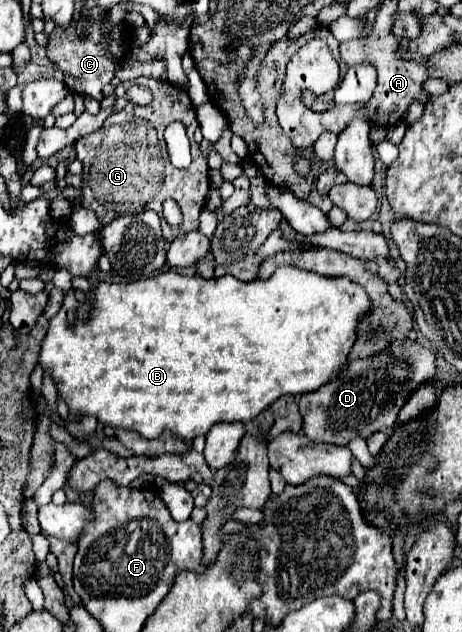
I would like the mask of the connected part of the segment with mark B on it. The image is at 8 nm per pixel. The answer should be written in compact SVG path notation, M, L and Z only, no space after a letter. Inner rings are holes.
M280 266L268 280L256 278L252 282L242 282L230 274L222 278L204 280L200 276L182 276L176 272L158 274L154 278L130 282L130 284L102 282L98 284L94 292L94 310L88 322L82 322L74 316L76 306L78 306L76 298L68 294L64 298L62 310L52 320L49 320L48 334L42 342L40 358L38 358L40 366L54 376L58 392L66 400L70 412L78 416L96 416L100 424L110 424L112 428L134 430L144 438L156 438L162 434L164 428L168 428L170 432L182 436L188 442L192 442L196 436L206 434L212 428L212 424L218 424L218 422L252 422L262 410L266 410L280 396L316 392L344 366L344 360L348 360L348 352L352 344L356 342L356 324L360 322L360 316L364 316L364 312L368 312L370 308L368 294L364 292L364 288L350 282L348 278L324 278L320 274L312 274L300 268L292 268L292 266ZM68 320L74 320L72 328L68 328Z

